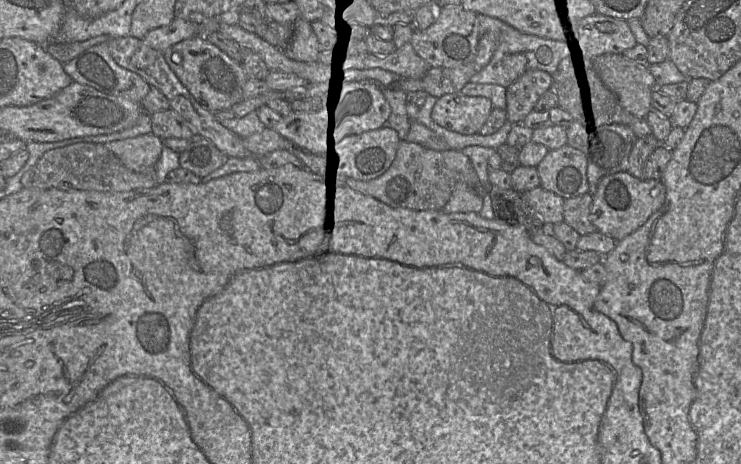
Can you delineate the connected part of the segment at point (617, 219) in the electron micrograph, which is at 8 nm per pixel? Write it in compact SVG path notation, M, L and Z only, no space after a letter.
M629 172L604 177L593 195L590 221L597 231L620 241L641 227L664 204L666 188L661 180L636 178Z

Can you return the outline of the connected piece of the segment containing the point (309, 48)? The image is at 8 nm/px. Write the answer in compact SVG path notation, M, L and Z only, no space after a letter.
M301 18L295 21L292 39L283 50L290 58L297 61L318 61L319 42L310 22Z

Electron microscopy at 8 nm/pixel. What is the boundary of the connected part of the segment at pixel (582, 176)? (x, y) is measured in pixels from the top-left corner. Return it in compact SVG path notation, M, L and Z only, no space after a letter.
M569 145L549 150L536 169L540 186L563 199L574 198L589 190L585 155Z

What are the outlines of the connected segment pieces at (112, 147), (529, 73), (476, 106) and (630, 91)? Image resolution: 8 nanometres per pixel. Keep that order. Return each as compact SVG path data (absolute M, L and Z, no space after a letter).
M153 133L107 142L104 146L130 170L153 168L160 158L163 141Z
M528 69L514 83L506 88L507 121L521 124L534 110L538 99L552 84L551 75L542 70Z
M456 92L438 98L431 116L434 122L449 131L473 135L479 133L492 109L488 98Z
M603 54L595 58L595 63L601 80L617 95L621 106L632 115L646 119L652 110L652 94L657 89L648 64L630 60L622 54Z

